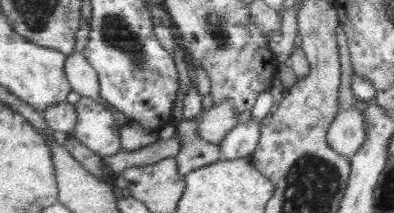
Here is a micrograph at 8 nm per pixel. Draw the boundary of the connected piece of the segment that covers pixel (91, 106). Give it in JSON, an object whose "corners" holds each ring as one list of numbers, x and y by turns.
{"corners":[[81,97,73,105,76,125,73,136,90,151,103,157,118,153,120,132,112,113,95,99]]}

